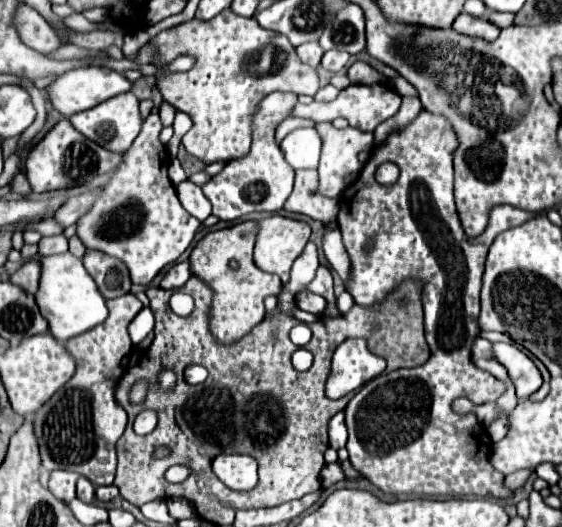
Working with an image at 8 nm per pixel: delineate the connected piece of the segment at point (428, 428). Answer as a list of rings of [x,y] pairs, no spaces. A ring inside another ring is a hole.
[[[423,110],[405,130],[391,134],[389,140],[379,146],[369,162],[363,166],[359,178],[355,178],[339,198],[337,226],[343,234],[345,250],[351,258],[351,278],[345,282],[345,290],[353,296],[355,304],[371,306],[383,300],[403,278],[423,278],[423,310],[425,310],[425,338],[431,348],[431,356],[425,364],[415,368],[395,370],[377,376],[361,386],[345,408],[345,422],[349,430],[347,450],[353,468],[365,476],[371,484],[387,494],[413,494],[413,496],[495,496],[509,498],[511,490],[503,488],[503,474],[489,464],[491,438],[477,426],[473,412],[457,414],[451,404],[455,398],[469,398],[473,404],[485,404],[497,400],[505,392],[505,384],[489,372],[477,368],[471,358],[471,346],[479,336],[479,290],[485,270],[485,258],[489,246],[499,232],[515,228],[533,212],[525,212],[513,206],[493,206],[489,212],[489,224],[481,236],[469,238],[463,232],[459,214],[453,200],[453,152],[457,148],[457,136],[451,124],[437,114]],[[393,162],[399,168],[395,184],[385,186],[375,180],[375,172],[381,164]]]

